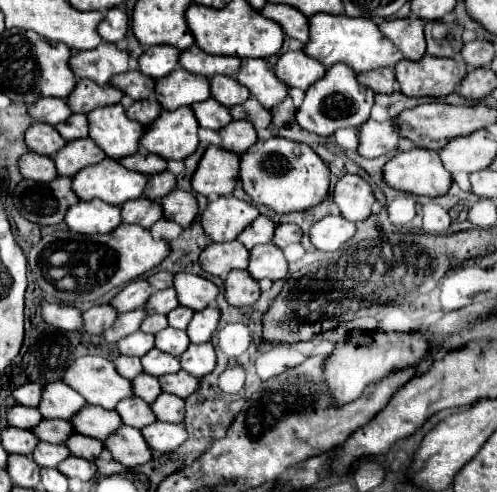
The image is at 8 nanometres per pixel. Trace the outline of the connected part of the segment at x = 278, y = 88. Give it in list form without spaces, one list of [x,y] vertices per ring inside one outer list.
[[[244,60],[236,80],[268,110],[288,96],[288,86],[276,78],[274,68],[266,60]]]

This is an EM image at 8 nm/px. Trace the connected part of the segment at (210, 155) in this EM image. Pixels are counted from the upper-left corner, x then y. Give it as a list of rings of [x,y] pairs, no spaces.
[[[208,146],[192,174],[192,190],[206,198],[232,194],[238,184],[238,160],[238,156],[224,152],[220,146]]]

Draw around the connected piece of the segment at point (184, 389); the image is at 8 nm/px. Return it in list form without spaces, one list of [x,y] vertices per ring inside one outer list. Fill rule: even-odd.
[[[180,370],[176,374],[166,374],[160,380],[160,386],[162,386],[162,392],[168,392],[168,394],[176,394],[180,398],[188,398],[196,388],[198,388],[198,378],[190,376],[188,372]]]

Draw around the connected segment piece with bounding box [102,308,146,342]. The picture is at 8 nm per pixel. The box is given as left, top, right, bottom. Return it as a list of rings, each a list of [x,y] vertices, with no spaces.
[[[144,308],[118,314],[118,320],[116,320],[102,336],[104,336],[108,342],[118,342],[120,338],[136,332],[136,330],[140,328],[140,324],[142,324],[144,318],[146,318],[146,310],[144,310]]]

